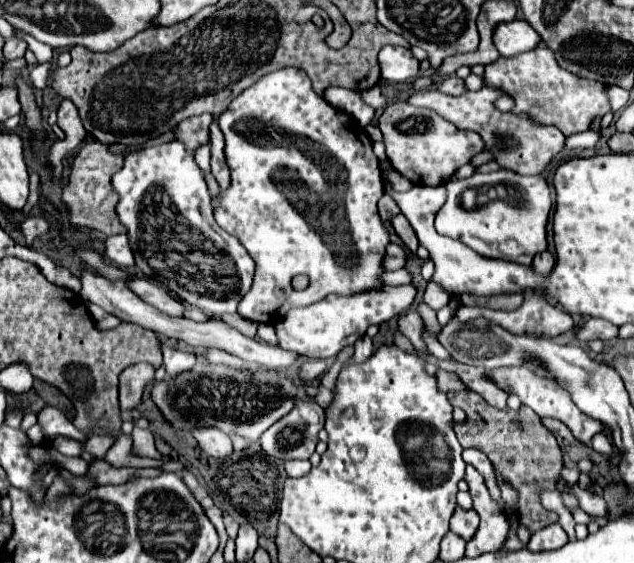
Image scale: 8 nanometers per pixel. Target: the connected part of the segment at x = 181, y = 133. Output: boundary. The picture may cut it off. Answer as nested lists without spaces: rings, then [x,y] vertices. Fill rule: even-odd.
[[[202,113],[202,115],[194,115],[184,119],[178,127],[176,127],[176,139],[182,141],[186,145],[186,149],[196,149],[204,143],[208,143],[208,127],[210,127],[212,115],[210,113]]]

